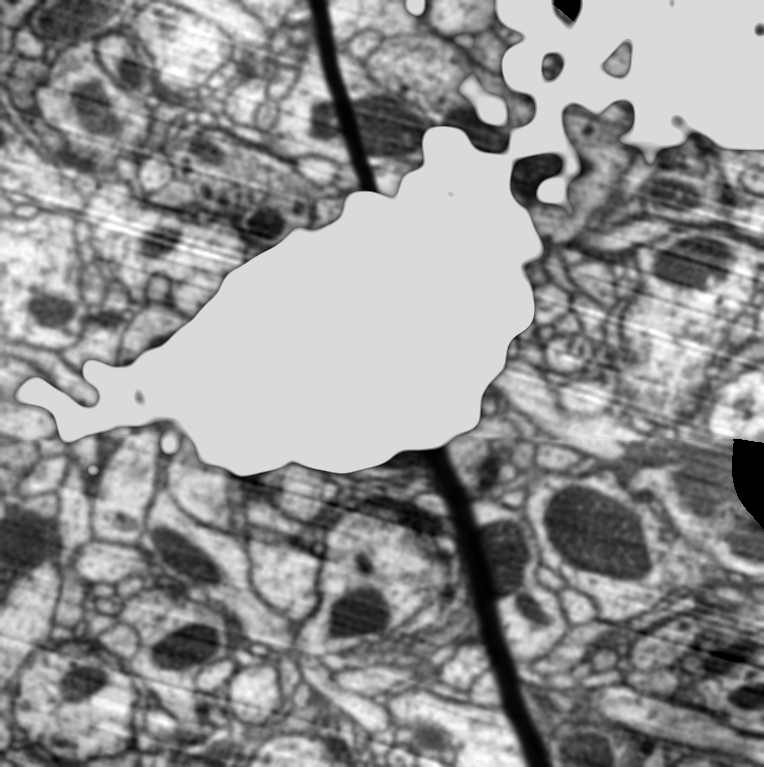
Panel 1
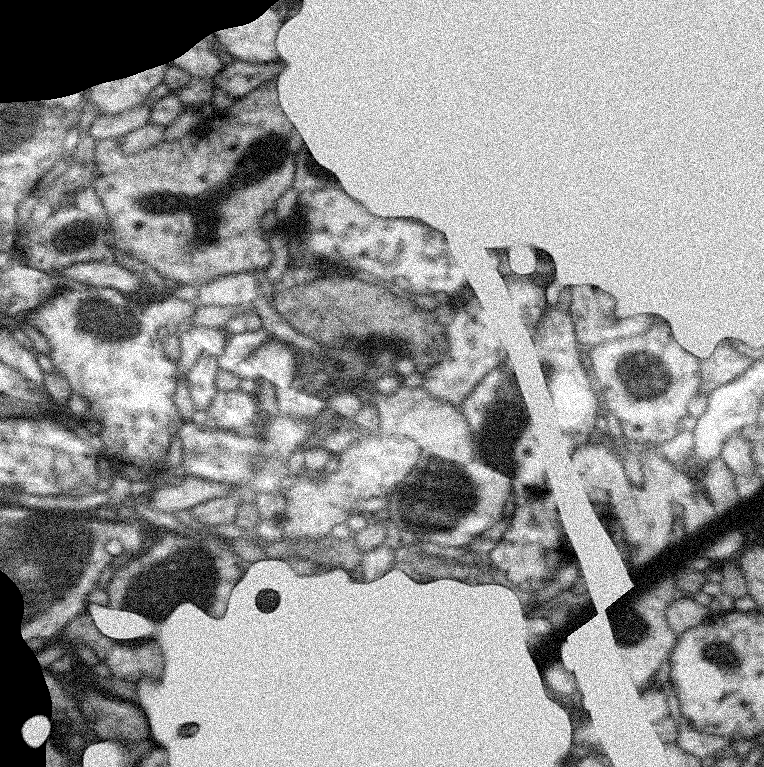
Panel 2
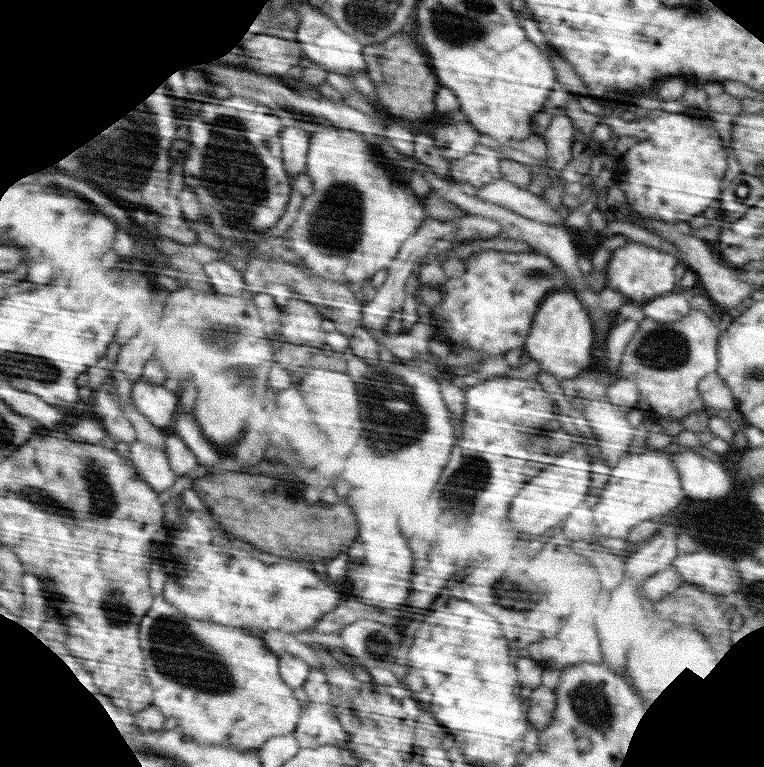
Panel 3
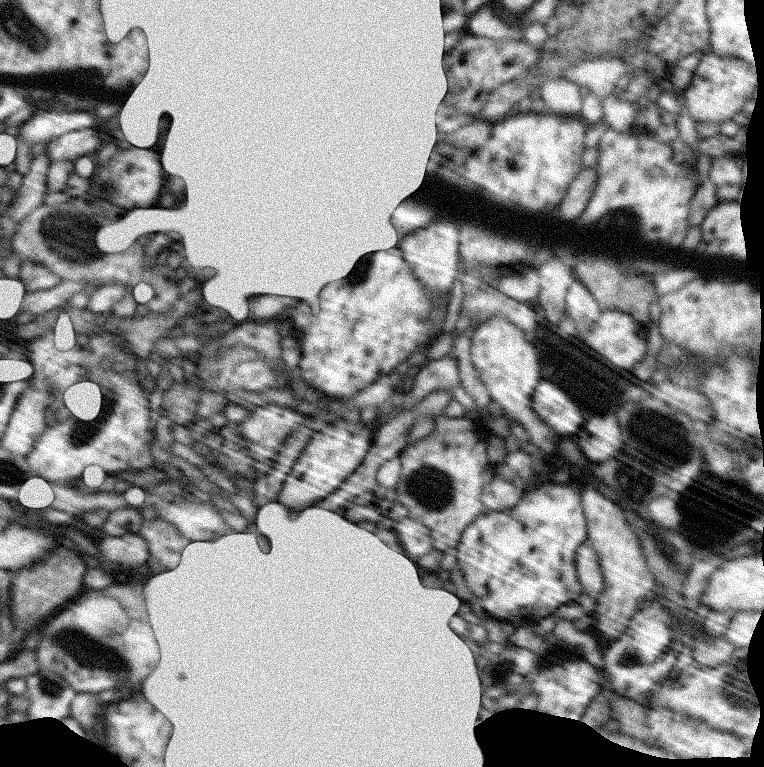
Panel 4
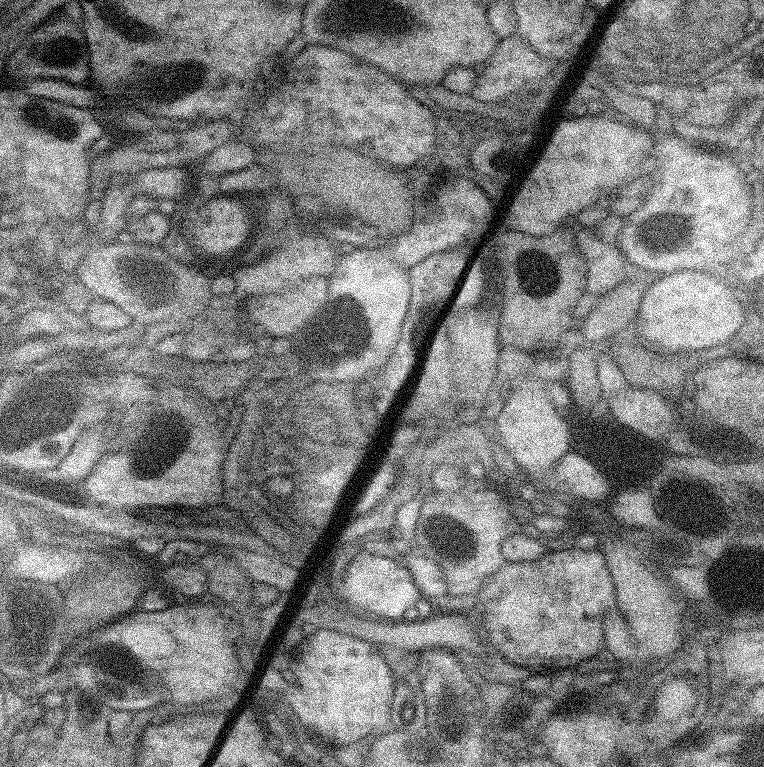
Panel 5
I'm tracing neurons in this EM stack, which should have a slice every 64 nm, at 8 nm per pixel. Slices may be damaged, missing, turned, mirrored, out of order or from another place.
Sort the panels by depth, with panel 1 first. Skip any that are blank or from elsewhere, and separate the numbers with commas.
1, 2, 3, 5, 4

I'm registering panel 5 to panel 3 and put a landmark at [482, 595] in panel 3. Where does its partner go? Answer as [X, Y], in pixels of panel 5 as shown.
[515, 246]

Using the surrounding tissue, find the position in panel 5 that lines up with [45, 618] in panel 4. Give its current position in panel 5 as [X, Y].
[91, 635]

